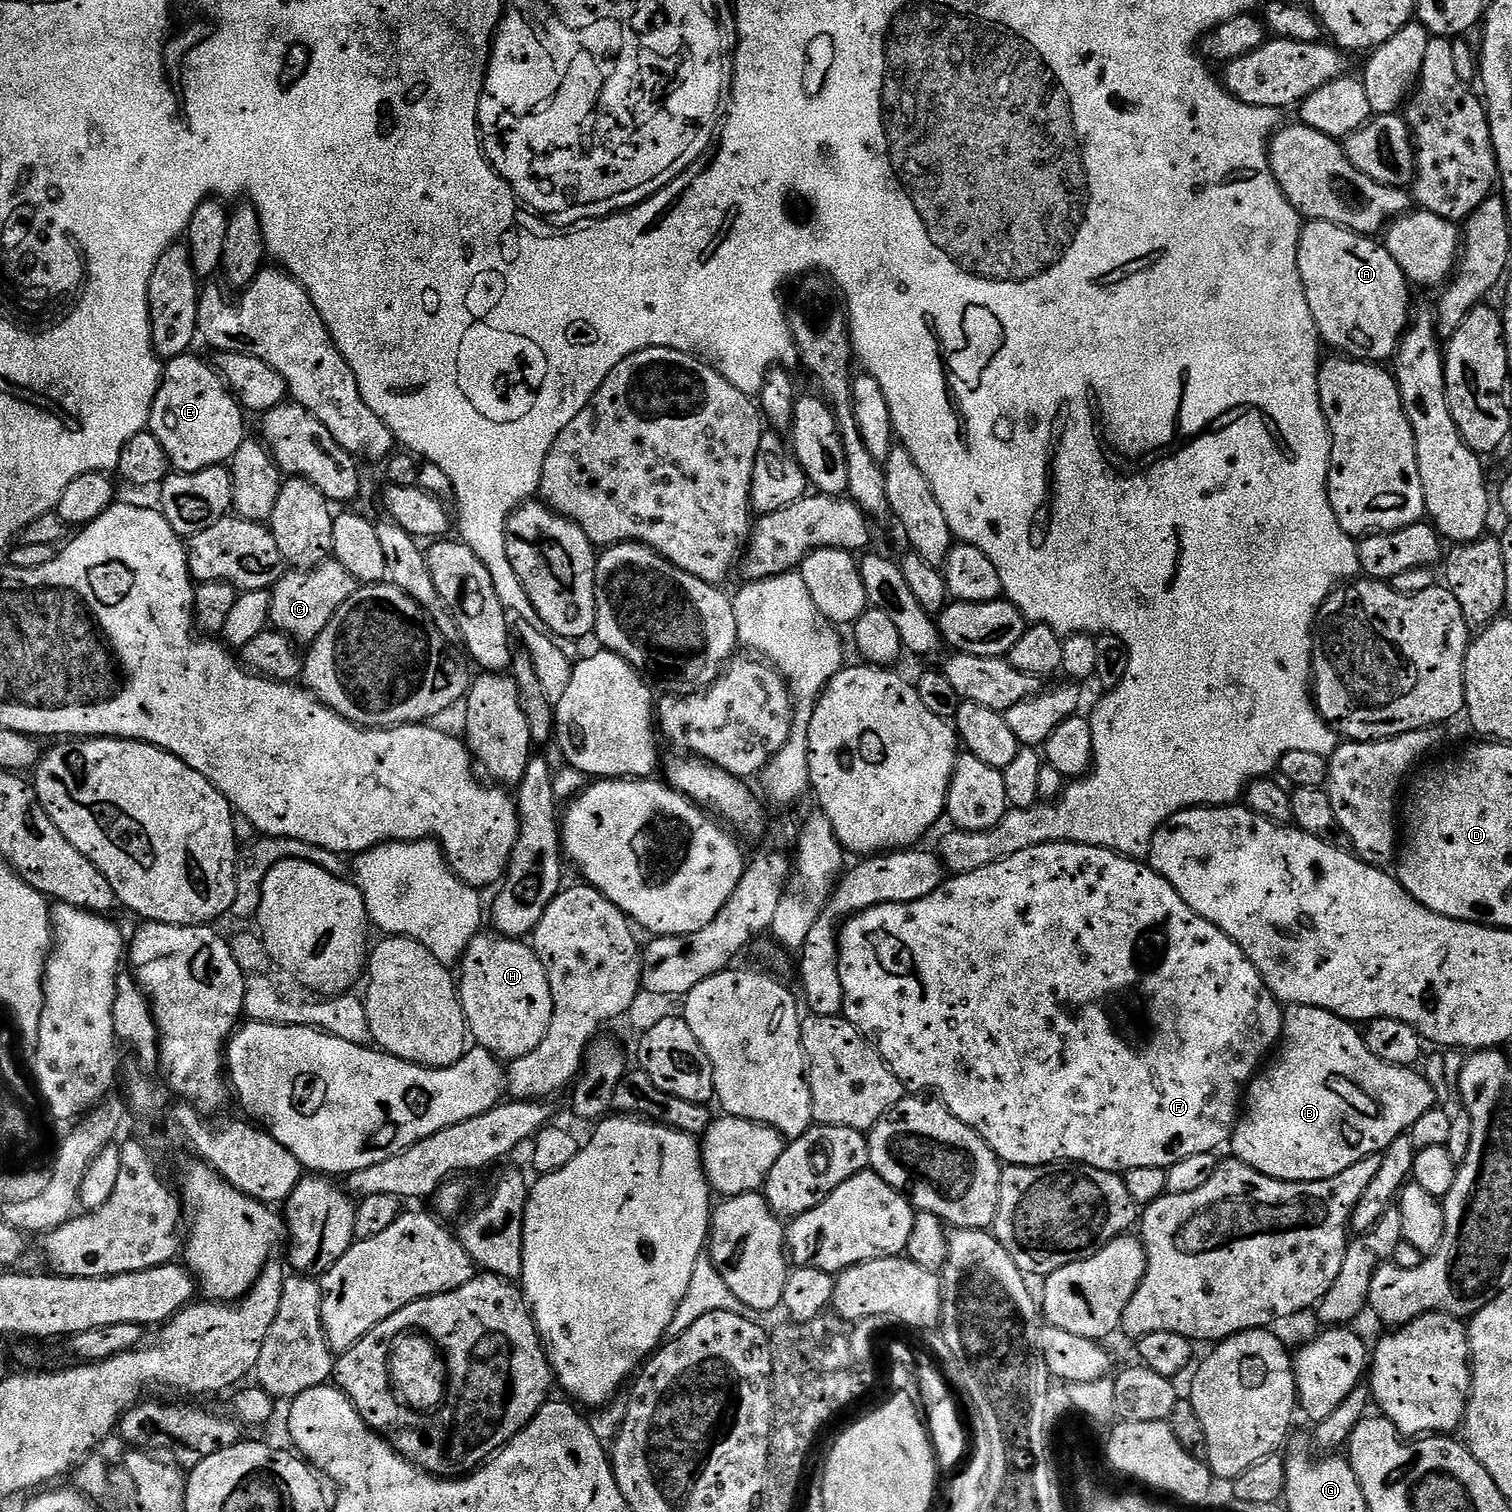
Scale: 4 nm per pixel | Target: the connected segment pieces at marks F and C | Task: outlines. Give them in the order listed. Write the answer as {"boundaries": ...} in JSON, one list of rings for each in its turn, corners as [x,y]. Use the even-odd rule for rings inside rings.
{"boundaries":[[[[1063,842],[1030,846],[1030,850],[1022,850],[1002,862],[982,866],[982,870],[974,870],[970,874],[961,876],[949,875],[932,894],[927,894],[926,898],[922,898],[920,901],[874,905],[843,921],[842,927],[839,929],[839,960],[842,990],[844,991],[842,1013],[844,1019],[849,1020],[868,1039],[869,1044],[887,1062],[888,1068],[904,1083],[904,1087],[909,1093],[924,1094],[927,1093],[927,1088],[940,1092],[936,1094],[943,1104],[963,1124],[969,1124],[972,1129],[980,1133],[983,1140],[991,1146],[996,1159],[1008,1166],[1038,1168],[1046,1164],[1071,1162],[1085,1164],[1087,1168],[1123,1174],[1138,1166],[1158,1166],[1168,1169],[1174,1162],[1182,1162],[1182,1158],[1190,1158],[1190,1154],[1216,1152],[1223,1144],[1225,1147],[1231,1141],[1232,1131],[1236,1129],[1236,1121],[1242,1112],[1242,1093],[1251,1084],[1253,1076],[1257,1075],[1261,1065],[1265,1063],[1264,1055],[1268,1051],[1271,1053],[1279,1045],[1284,1035],[1284,1008],[1281,1001],[1272,995],[1272,991],[1260,977],[1260,971],[1250,962],[1250,958],[1244,955],[1244,951],[1227,934],[1218,930],[1218,926],[1214,926],[1206,918],[1194,914],[1194,910],[1190,910],[1190,906],[1186,906],[1186,902],[1182,902],[1178,890],[1174,890],[1174,886],[1170,886],[1170,882],[1166,882],[1166,878],[1162,878],[1162,874],[1158,874],[1151,864],[1130,856],[1121,856],[1118,852],[1111,852],[1098,846]]],[[[334,558],[323,560],[316,568],[285,571],[284,577],[270,590],[272,594],[270,602],[271,627],[275,631],[285,632],[297,645],[311,645],[313,640],[320,637],[322,630],[326,630],[330,618],[334,618],[336,611],[356,593],[357,587],[354,574],[350,574],[350,570],[346,570],[346,566],[342,566],[342,562],[338,562]]]]}

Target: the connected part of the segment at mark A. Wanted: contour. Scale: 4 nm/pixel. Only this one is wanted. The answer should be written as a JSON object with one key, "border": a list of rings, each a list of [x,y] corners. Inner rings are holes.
{"border":[[[1307,221],[1300,230],[1298,274],[1302,278],[1306,302],[1310,302],[1310,314],[1314,314],[1321,341],[1327,347],[1330,345],[1340,350],[1339,353],[1349,359],[1364,360],[1368,363],[1382,364],[1386,362],[1384,360],[1389,361],[1395,355],[1410,323],[1410,285],[1398,262],[1390,258],[1379,239],[1361,236],[1360,233],[1351,232],[1349,228],[1343,228],[1334,222]]]}

